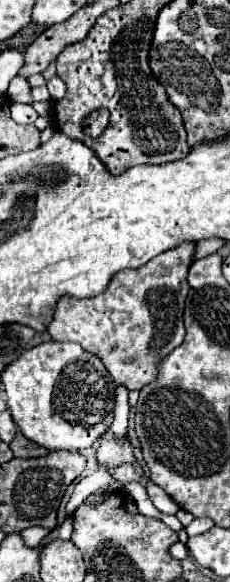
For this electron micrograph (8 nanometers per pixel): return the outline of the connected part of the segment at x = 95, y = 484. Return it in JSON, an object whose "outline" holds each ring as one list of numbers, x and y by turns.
{"outline":[[99,468,97,472,93,472,93,474,81,478,79,484,75,486,73,494,71,494,71,500,69,500,67,508,65,508,65,518,67,518,89,494,93,494,93,492,105,488,107,484,117,484,119,488,123,488,123,484,121,484,117,478,113,478,113,476,111,476,107,470,103,470,103,468]]}

